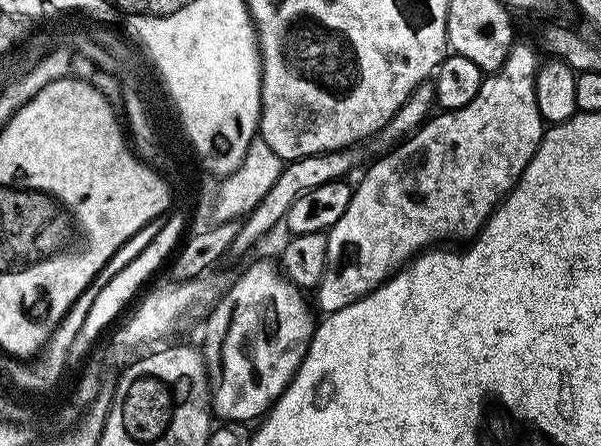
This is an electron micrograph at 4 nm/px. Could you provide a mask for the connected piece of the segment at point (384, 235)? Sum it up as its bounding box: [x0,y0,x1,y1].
[316,45,544,315]

